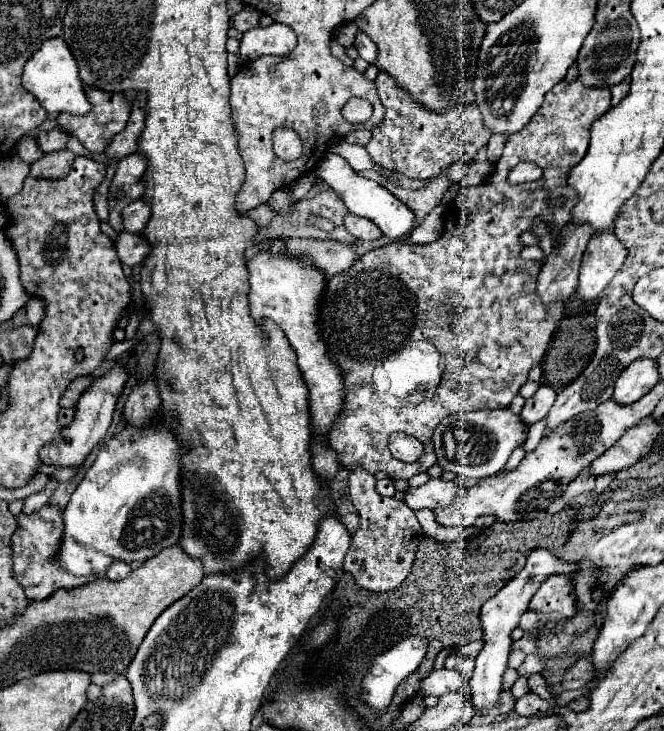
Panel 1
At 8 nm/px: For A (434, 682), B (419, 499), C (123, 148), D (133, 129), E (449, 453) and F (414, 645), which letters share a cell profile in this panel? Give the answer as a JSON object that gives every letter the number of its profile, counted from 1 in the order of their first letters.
{"A":1,"B":2,"C":3,"D":3,"E":4,"F":5}

